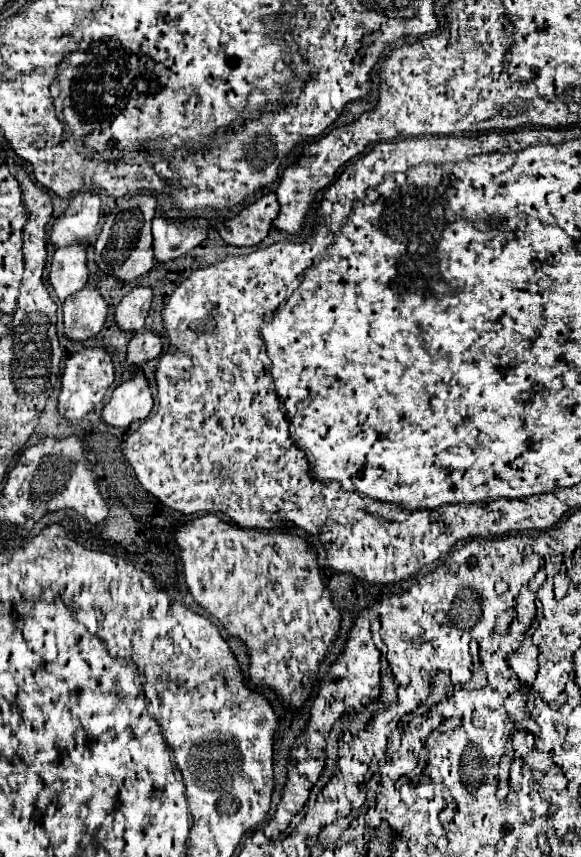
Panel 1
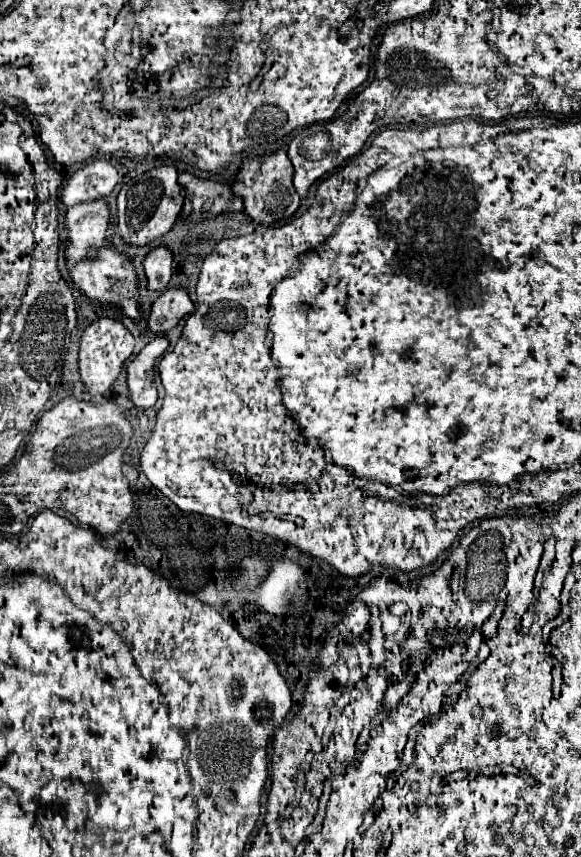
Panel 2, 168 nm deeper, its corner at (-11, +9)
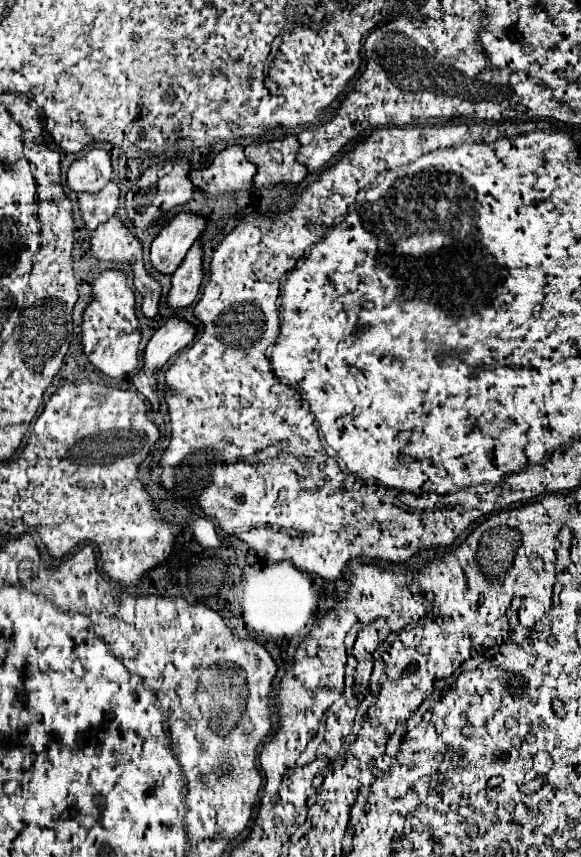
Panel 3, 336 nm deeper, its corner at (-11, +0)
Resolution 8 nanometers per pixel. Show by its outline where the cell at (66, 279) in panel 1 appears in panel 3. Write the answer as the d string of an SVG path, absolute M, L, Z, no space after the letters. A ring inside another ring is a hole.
M115 182L107 184L97 194L79 194L79 208L87 230L95 230L99 224L107 222L119 206L119 186Z

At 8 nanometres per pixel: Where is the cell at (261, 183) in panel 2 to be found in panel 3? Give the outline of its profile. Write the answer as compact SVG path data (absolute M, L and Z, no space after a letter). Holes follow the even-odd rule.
M289 134L279 140L261 140L245 148L247 158L253 160L259 168L255 176L255 186L263 190L273 184L299 184L307 176L307 166L297 160L299 140Z

